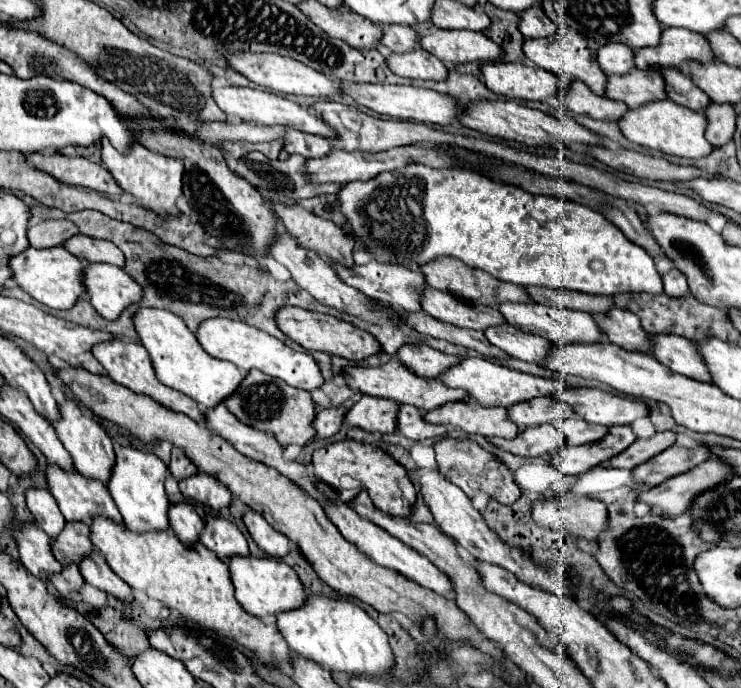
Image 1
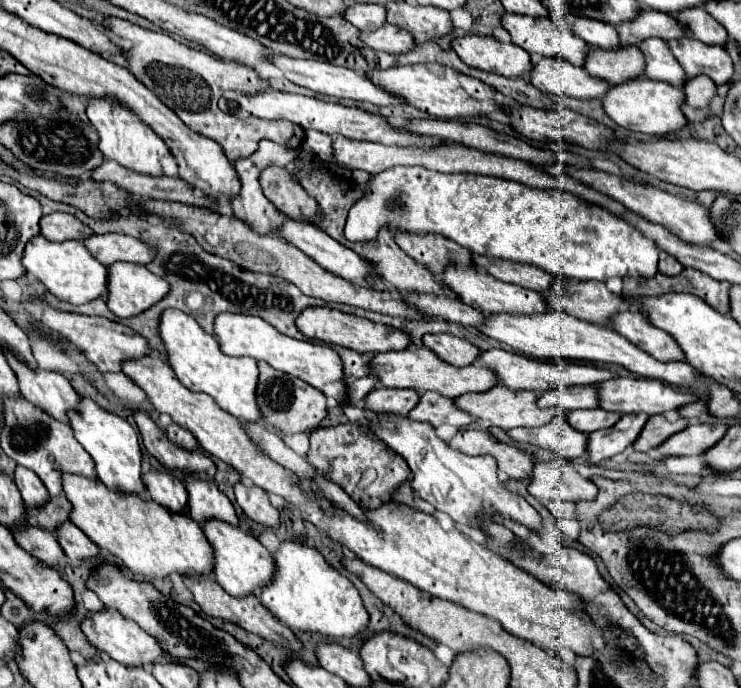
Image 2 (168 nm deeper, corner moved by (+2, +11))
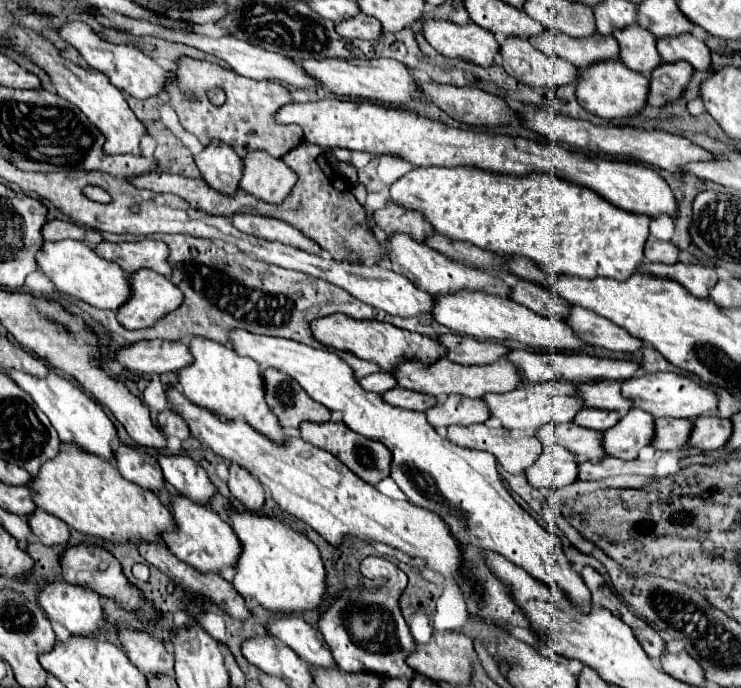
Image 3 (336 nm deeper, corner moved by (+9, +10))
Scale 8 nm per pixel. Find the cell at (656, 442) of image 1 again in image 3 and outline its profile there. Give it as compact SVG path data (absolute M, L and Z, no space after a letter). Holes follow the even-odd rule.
M657 419L655 421L655 449L681 449L689 443L693 431L691 421L683 419Z

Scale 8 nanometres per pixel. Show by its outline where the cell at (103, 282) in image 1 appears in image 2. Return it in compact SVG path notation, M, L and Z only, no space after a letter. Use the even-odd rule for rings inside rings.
M114 262L108 266L106 306L118 318L130 318L156 304L170 286L140 264Z

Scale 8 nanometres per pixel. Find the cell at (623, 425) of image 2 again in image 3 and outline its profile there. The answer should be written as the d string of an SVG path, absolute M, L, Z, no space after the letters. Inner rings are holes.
M633 407L623 419L603 433L603 447L607 455L619 459L637 459L639 451L651 445L655 437L655 417L651 413Z

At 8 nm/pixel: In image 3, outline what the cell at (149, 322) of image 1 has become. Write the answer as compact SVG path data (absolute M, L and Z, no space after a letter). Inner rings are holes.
M193 337L189 341L189 349L195 361L191 363L191 367L185 367L179 371L179 385L183 395L191 403L215 413L219 419L225 419L225 421L243 419L255 431L265 435L269 441L275 441L277 445L285 445L287 435L283 433L283 427L279 425L277 417L271 413L265 401L265 387L263 387L263 375L259 371L259 365L203 337Z

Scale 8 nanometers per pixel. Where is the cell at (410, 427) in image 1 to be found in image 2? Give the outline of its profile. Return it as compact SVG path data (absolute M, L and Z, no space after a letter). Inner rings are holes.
M436 392L422 394L418 404L410 410L408 418L416 420L416 422L428 422L432 426L440 426L446 422L446 424L452 424L456 428L462 428L462 426L472 422L472 416L458 410L452 404L452 398L440 396Z

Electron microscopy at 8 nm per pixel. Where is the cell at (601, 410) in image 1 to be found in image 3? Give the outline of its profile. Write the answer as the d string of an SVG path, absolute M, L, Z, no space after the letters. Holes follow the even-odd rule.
M643 373L639 377L631 377L621 385L623 395L633 399L635 407L651 413L653 417L683 417L691 419L697 415L715 415L719 397L711 387L697 383L687 375L677 373Z

